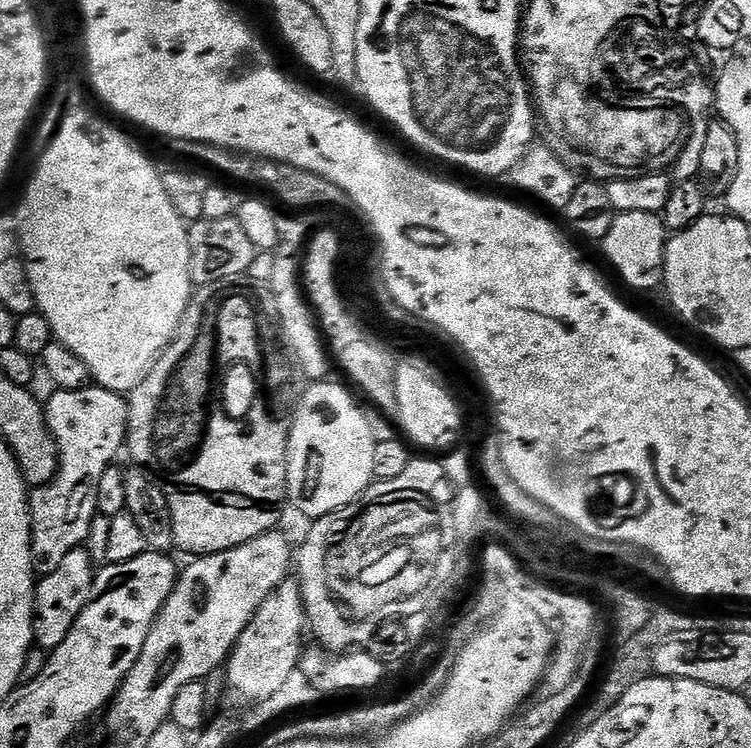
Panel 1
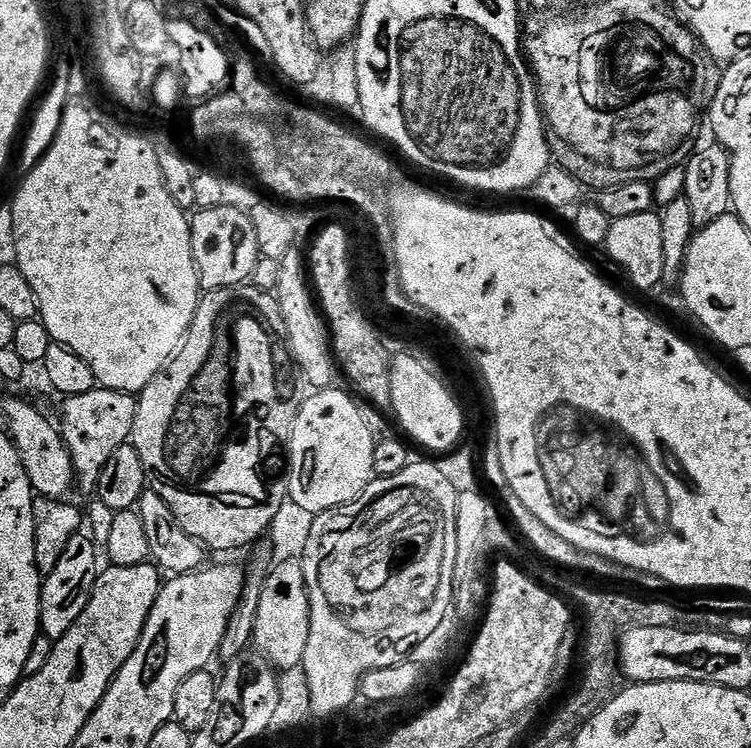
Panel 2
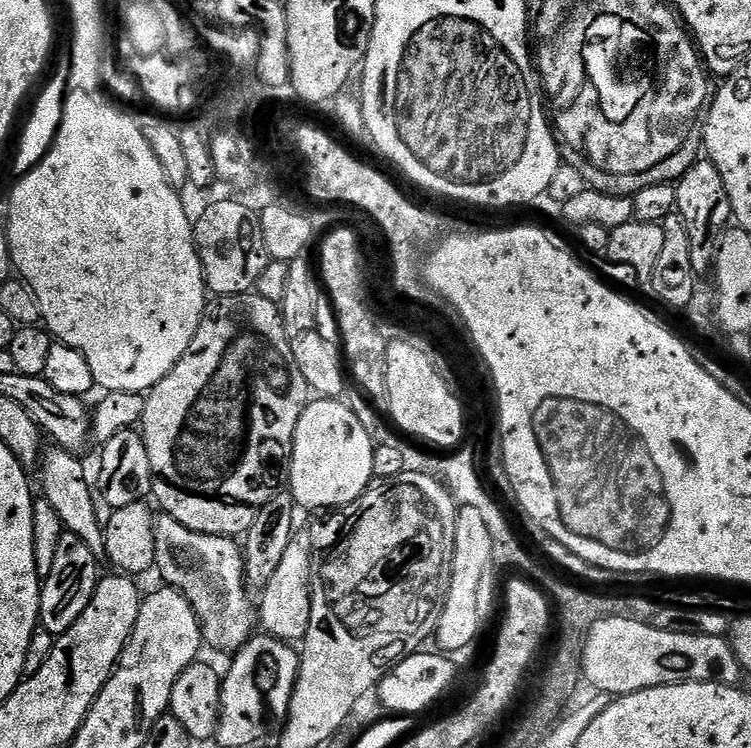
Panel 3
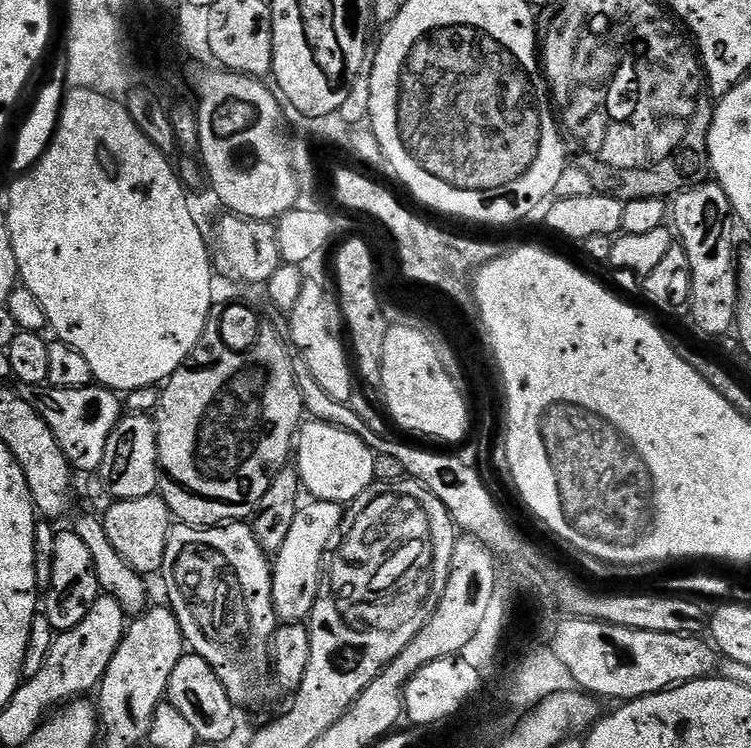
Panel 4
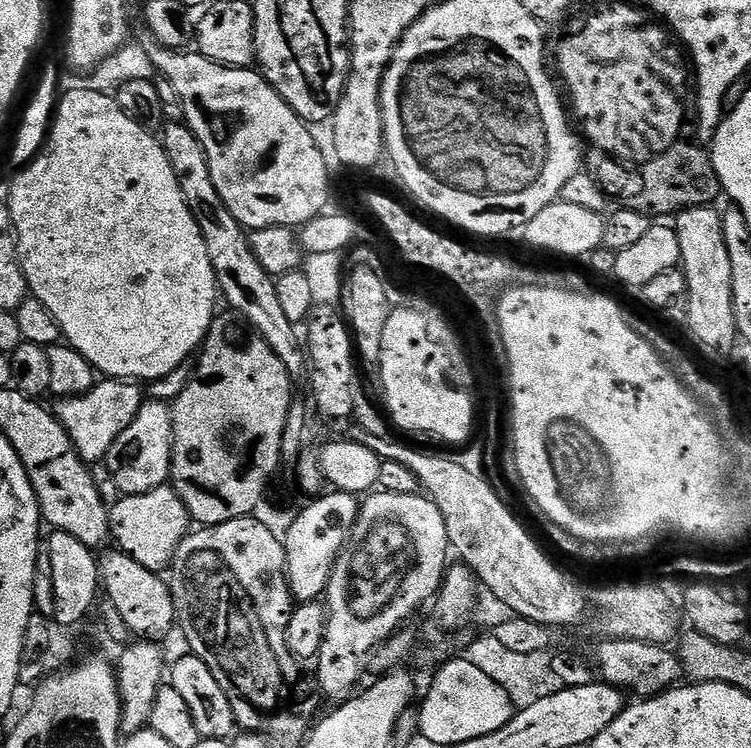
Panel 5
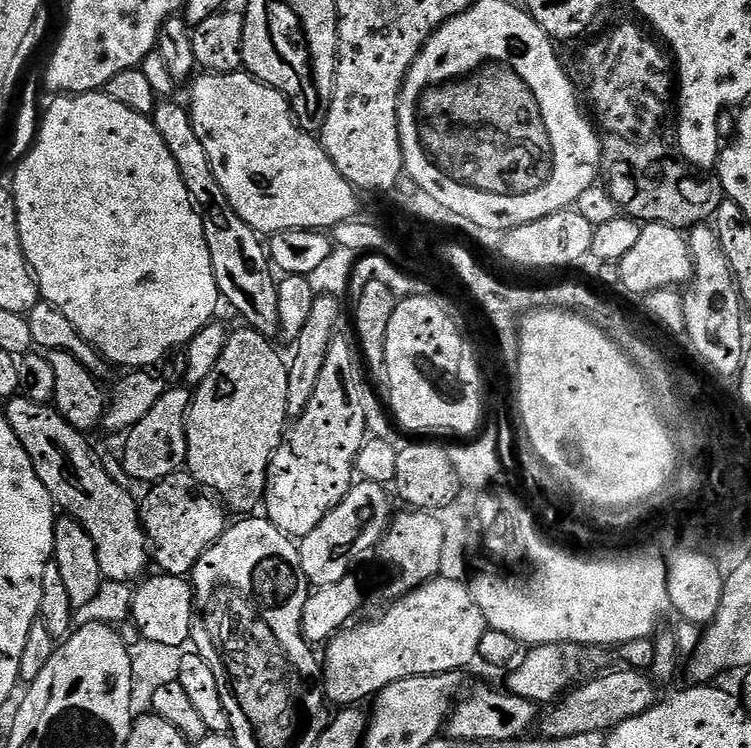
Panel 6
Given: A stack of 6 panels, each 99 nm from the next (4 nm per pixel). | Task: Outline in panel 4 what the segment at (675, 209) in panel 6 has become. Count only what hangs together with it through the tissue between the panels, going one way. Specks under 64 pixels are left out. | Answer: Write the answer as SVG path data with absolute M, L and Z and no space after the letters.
M708 94L701 95L688 123L686 138L682 138L680 145L666 158L662 158L662 162L658 162L654 166L638 170L618 170L598 162L587 154L581 155L578 166L582 170L586 170L586 174L590 174L592 187L599 195L625 202L634 199L674 198L679 192L685 192L686 189L703 184L709 179L712 163L708 153L708 131L712 125L713 111L713 97Z

